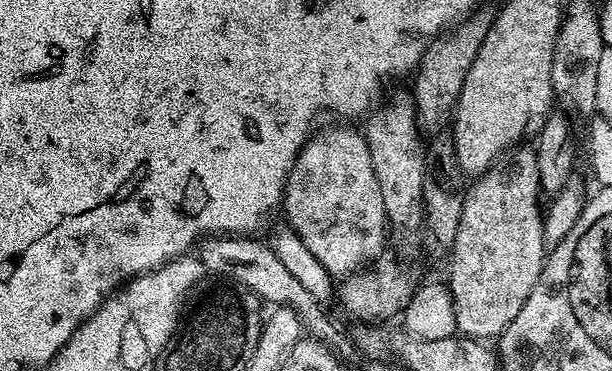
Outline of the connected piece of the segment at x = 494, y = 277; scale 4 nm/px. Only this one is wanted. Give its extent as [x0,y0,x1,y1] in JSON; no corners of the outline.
[447,148,547,341]

